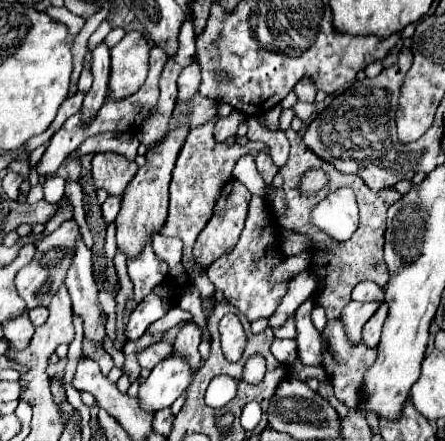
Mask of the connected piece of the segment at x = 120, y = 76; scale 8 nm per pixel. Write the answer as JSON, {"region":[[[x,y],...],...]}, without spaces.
{"region":[[[128,31],[124,39],[110,49],[112,71],[110,71],[110,95],[122,99],[136,93],[148,75],[150,43],[138,31]]]}

